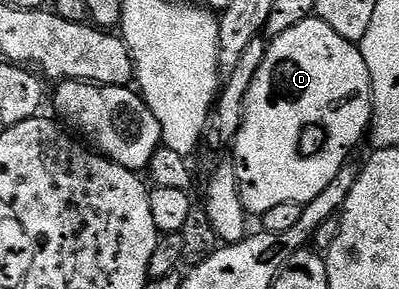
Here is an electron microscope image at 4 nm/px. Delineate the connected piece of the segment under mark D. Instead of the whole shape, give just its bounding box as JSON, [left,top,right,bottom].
[233,16,372,216]

